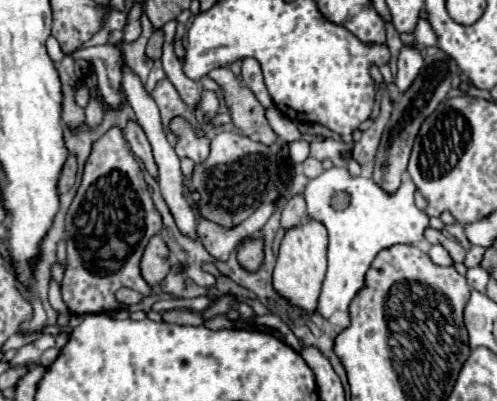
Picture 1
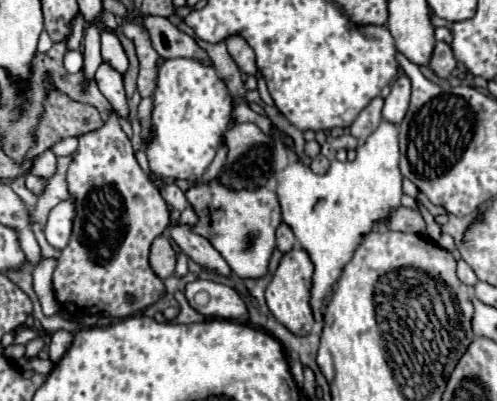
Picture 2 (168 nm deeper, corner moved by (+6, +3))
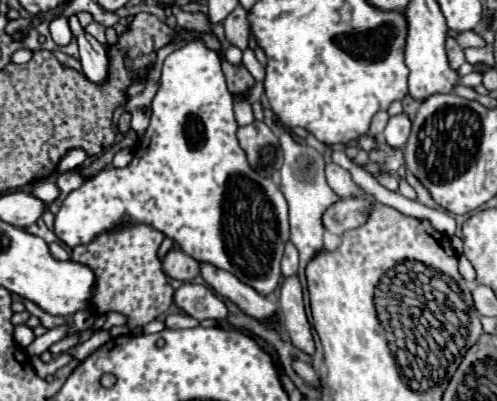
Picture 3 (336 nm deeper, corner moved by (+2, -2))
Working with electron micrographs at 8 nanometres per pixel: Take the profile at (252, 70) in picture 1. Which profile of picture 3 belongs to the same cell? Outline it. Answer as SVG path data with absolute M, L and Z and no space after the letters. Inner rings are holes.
M236 7L224 21L224 31L226 31L226 39L230 41L230 45L236 45L238 49L248 49L250 45L250 25L246 19L246 9L244 7Z

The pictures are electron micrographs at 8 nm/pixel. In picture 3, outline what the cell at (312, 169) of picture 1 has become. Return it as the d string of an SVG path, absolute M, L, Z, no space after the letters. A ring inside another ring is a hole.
M328 163L326 165L326 181L328 185L340 195L340 197L352 197L354 193L358 193L358 185L352 181L350 173L344 171L340 165L336 163Z

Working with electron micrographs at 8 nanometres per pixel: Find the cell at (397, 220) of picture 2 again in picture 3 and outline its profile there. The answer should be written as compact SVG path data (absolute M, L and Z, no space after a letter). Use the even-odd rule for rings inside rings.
M348 197L338 201L330 211L324 215L324 247L327 250L334 250L341 244L344 231L356 229L364 225L372 213L374 201L370 197Z

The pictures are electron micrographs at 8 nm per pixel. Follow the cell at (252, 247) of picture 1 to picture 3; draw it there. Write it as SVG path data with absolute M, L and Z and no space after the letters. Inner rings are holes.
M194 39L190 41L188 45L172 51L164 65L162 65L162 77L160 77L160 85L158 85L158 93L156 97L152 99L152 115L150 115L150 125L148 125L148 131L144 133L144 137L136 143L134 147L134 159L128 167L124 169L114 169L114 167L108 167L104 171L100 171L96 177L92 179L86 179L82 183L82 187L78 187L76 191L72 191L60 205L60 211L56 213L54 217L54 233L56 237L66 243L68 247L78 247L78 245L84 245L84 243L90 243L90 239L94 239L96 235L100 235L102 231L110 231L114 225L120 225L120 221L132 221L132 223L148 223L152 225L154 229L162 231L166 237L172 237L182 251L186 251L188 255L192 255L196 261L206 261L206 263L212 263L232 275L236 275L242 283L254 287L258 293L262 295L270 295L274 293L274 289L278 287L278 281L280 281L280 259L282 259L282 251L284 251L284 245L288 243L288 235L290 235L290 225L288 225L288 207L286 207L286 199L282 195L282 191L272 183L272 179L268 177L262 177L258 175L248 163L246 163L246 155L244 151L240 149L238 145L238 139L236 139L236 121L234 121L234 111L232 111L232 93L228 91L226 87L226 81L224 81L224 73L222 73L222 67L220 67L220 55L212 49L208 49L200 39Z

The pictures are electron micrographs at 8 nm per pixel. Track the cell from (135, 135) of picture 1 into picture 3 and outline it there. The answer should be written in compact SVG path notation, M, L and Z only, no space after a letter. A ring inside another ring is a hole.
M70 17L70 27L72 33L78 41L80 47L80 63L84 69L84 75L96 83L102 85L108 81L108 71L110 71L110 59L108 59L108 51L104 45L100 45L92 35L88 35L76 17Z

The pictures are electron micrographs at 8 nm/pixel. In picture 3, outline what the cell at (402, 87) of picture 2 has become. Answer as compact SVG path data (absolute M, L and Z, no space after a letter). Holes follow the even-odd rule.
M406 113L390 117L384 129L384 141L390 143L390 147L402 147L408 135L410 135L410 117Z

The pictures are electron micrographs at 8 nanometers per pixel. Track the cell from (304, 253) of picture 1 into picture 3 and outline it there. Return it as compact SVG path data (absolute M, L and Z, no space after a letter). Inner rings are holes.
M298 275L286 277L280 287L280 311L284 317L284 329L290 337L290 341L308 355L314 355L314 339L312 329L306 319L304 311L304 299L302 299L302 283Z

